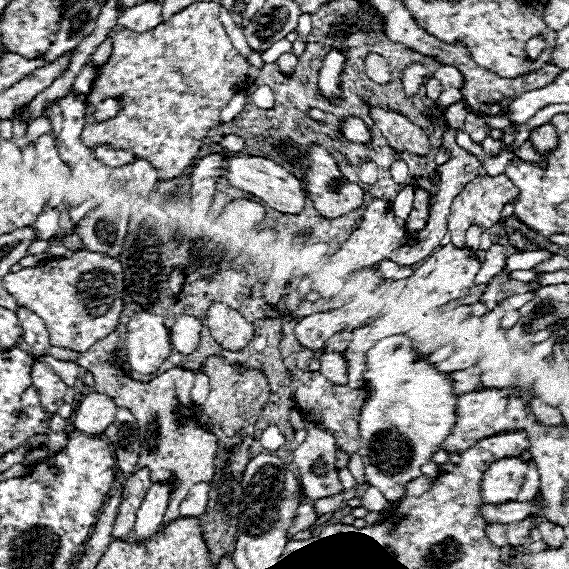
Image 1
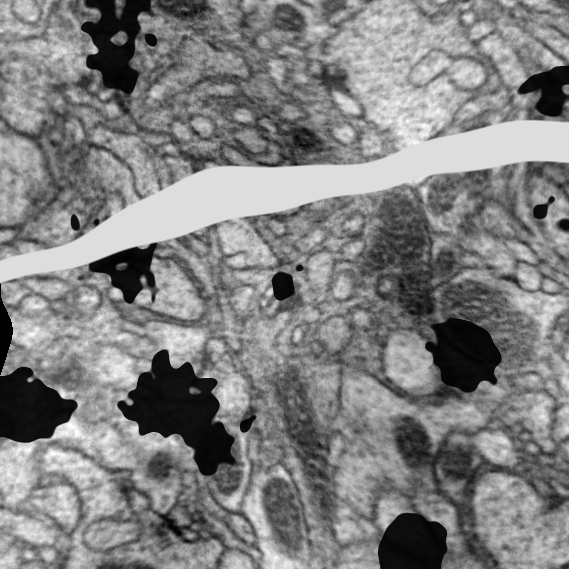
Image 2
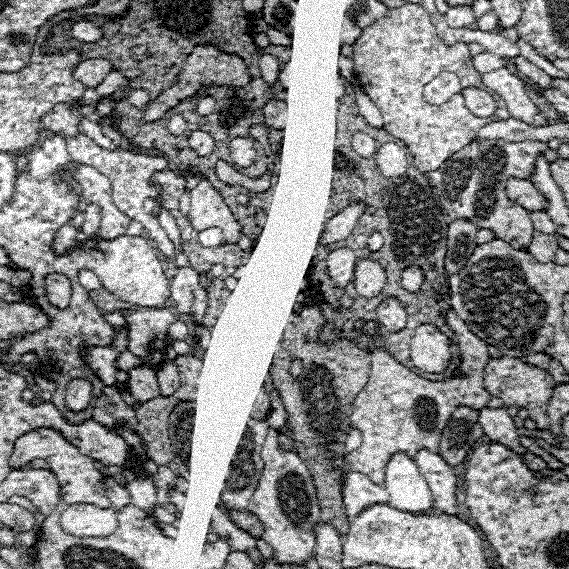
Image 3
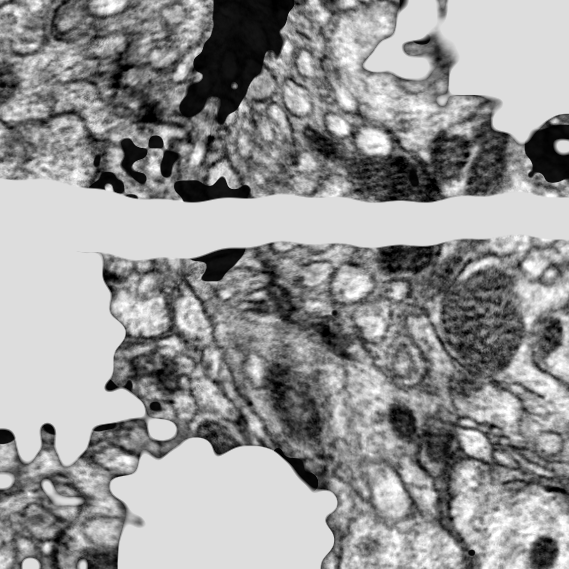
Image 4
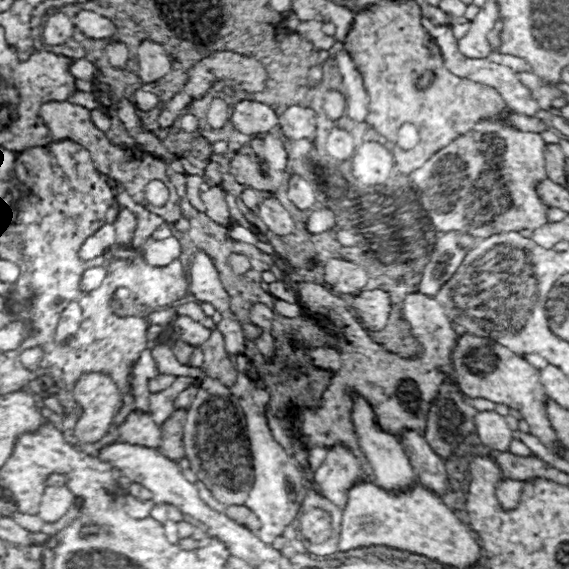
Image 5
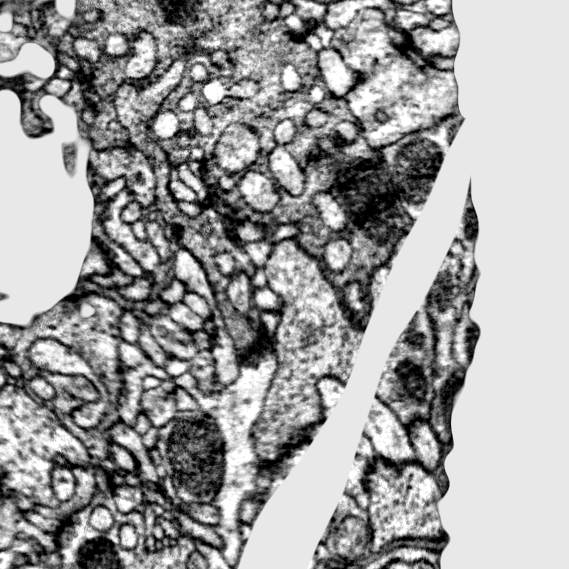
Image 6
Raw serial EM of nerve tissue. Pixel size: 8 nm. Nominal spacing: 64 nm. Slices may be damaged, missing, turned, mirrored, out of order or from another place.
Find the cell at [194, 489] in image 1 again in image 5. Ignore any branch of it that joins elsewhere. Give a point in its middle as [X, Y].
[343, 467]

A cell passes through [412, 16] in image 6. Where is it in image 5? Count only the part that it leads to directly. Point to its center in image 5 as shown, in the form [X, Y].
[519, 97]

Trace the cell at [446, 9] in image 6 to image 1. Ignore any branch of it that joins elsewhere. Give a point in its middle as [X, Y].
[143, 17]

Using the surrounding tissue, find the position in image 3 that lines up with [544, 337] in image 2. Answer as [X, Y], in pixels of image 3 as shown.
[550, 315]

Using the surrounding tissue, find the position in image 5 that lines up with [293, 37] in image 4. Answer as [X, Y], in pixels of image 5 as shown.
[301, 57]

